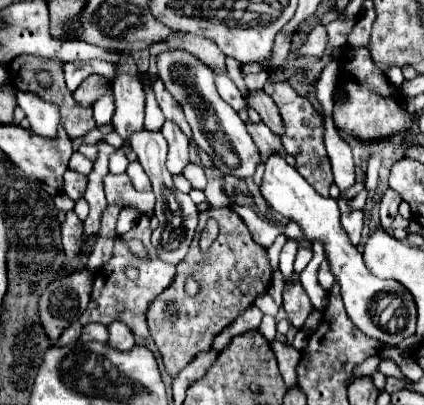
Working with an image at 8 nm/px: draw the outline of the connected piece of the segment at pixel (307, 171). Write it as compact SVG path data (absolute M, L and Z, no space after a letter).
M280 82L280 84L266 84L264 92L276 102L280 116L282 116L282 126L284 126L284 134L282 138L282 146L288 154L292 154L296 158L296 170L300 172L302 178L306 178L312 188L322 194L328 196L328 188L332 184L332 166L330 166L330 158L326 154L324 148L324 122L322 116L316 112L316 108L312 106L312 102L300 94L296 94L292 90L290 84Z

